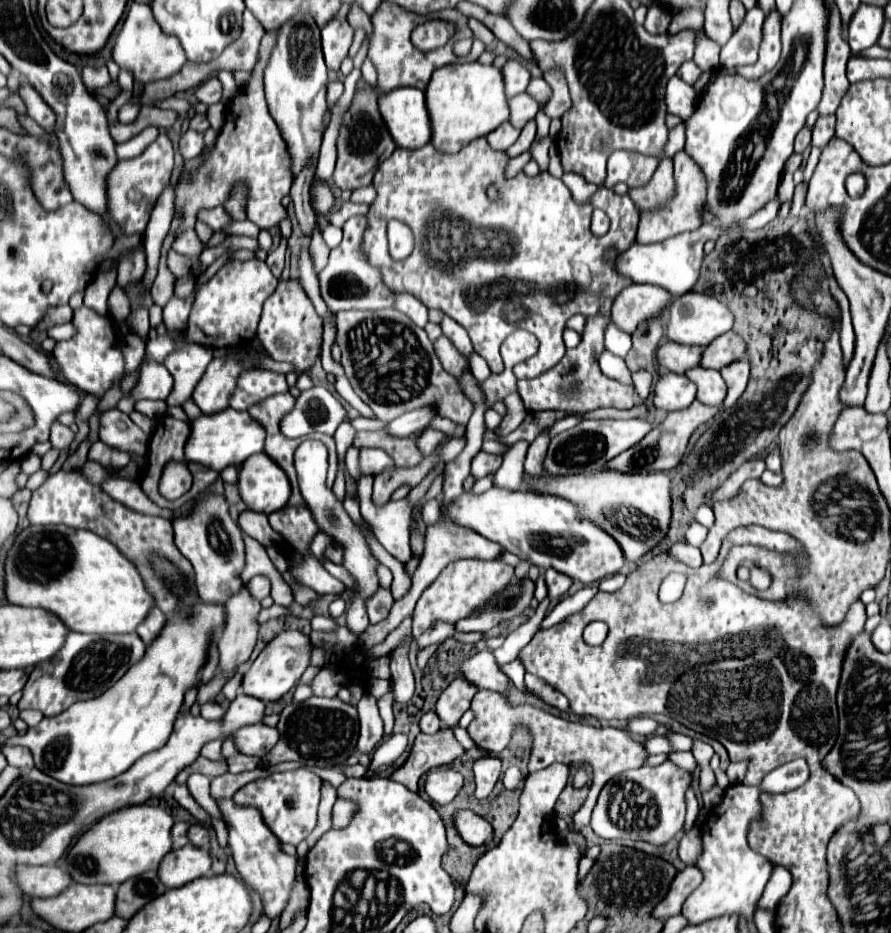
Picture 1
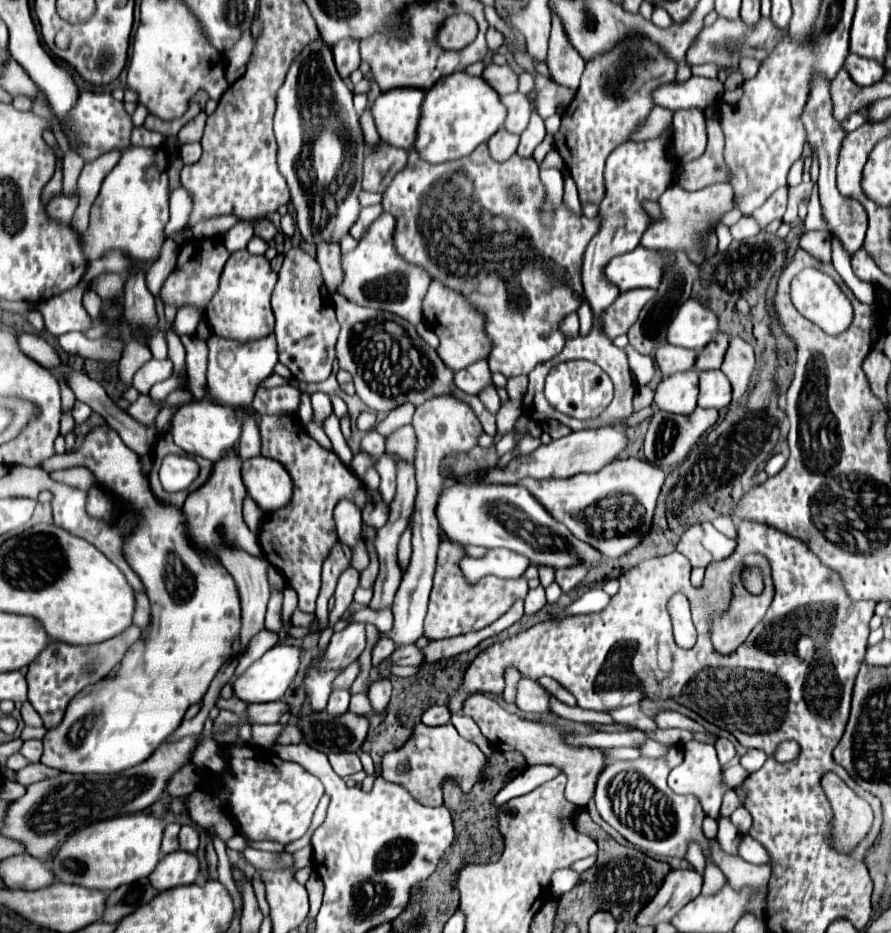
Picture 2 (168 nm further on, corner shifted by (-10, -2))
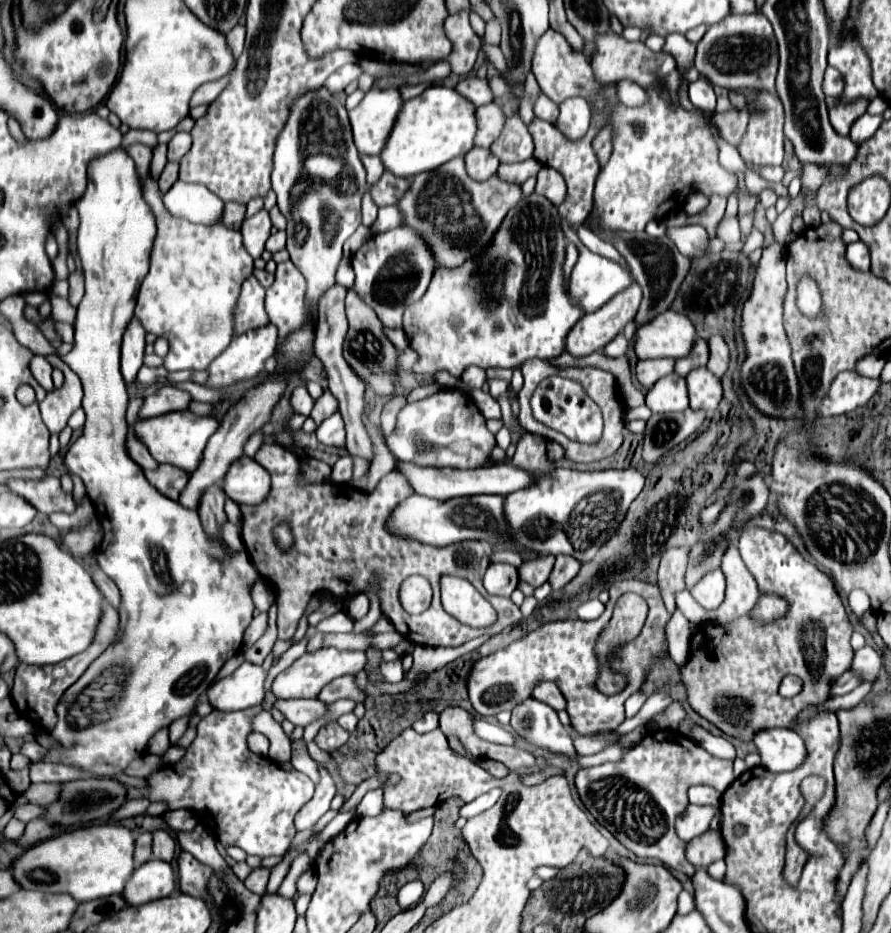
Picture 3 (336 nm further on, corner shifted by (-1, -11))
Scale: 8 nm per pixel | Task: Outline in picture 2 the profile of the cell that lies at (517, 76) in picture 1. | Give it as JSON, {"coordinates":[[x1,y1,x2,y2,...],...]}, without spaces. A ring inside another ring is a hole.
{"coordinates":[[488,64,482,72,482,78,500,94,512,94,518,88,518,74,510,70,510,66,496,66,496,64]]}

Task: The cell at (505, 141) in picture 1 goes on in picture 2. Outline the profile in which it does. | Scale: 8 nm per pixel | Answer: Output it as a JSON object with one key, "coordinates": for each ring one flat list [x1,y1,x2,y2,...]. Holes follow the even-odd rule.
{"coordinates":[[500,128,500,132,496,132,486,144,488,144,490,156,492,156,496,162,504,162,504,160,508,160,508,158,516,152,518,140,520,140,520,136,512,136,510,132,504,132,504,130]]}

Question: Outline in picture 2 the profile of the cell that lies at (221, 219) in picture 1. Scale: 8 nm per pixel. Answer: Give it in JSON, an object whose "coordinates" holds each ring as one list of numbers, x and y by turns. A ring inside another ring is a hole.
{"coordinates":[[262,220,258,226,256,226,256,234,258,236,262,236,264,240,274,240,274,236,276,236,276,226,270,222,270,220]]}

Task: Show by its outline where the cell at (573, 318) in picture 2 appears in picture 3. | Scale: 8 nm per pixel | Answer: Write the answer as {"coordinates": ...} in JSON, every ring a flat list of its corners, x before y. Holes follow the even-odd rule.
{"coordinates":[[533,193,509,211,499,233,481,257,481,263,467,261,457,269,437,269,427,293,417,303,409,305,403,317,403,329,409,343,419,353,419,361,413,371,421,375,437,375,439,371,447,371,459,379,471,365,481,369,515,369,531,357,559,357,565,351,567,333,581,317,579,307,571,303,563,289,561,267,565,259,565,245,567,239,561,231,557,207,543,195]]}

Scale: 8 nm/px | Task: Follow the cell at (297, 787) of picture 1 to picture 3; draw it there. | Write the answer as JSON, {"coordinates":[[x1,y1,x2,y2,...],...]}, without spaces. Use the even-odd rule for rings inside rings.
{"coordinates":[[251,707,245,711,233,711,233,713,223,713,223,711,213,711,211,715,203,717,201,723,197,725,197,737,195,741,187,747,187,755,159,773,153,773,149,781,149,789,131,789,129,787,129,799,135,797,147,797,149,801,165,801,169,809,191,809,207,821,207,825,213,829,215,837,219,839,221,845,237,845,241,847,247,855,257,855,257,857,269,857,269,855,285,855,293,837,295,837,295,825,293,819,299,813,299,809,313,797,315,785,313,781,299,773,299,771,287,771,279,767,275,761,267,757,259,757,249,751,247,747,247,735,251,733,251,719,255,713,259,713,261,707]]}

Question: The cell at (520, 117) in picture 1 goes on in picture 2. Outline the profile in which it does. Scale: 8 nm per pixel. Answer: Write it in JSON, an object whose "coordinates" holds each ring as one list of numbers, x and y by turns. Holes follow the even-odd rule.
{"coordinates":[[514,92,514,94,508,94,508,96,502,96,500,102,506,106,508,114,506,114,506,120,504,120,504,130,512,132,512,134,520,134,524,132,524,128,528,126,528,118,530,118,530,102,528,102,528,96,520,94,520,92]]}

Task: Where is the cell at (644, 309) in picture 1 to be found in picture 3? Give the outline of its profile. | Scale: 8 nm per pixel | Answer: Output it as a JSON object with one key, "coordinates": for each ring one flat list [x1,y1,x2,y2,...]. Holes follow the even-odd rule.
{"coordinates":[[633,283,629,289,625,289,623,293,615,295,607,305,603,305,599,311,595,313,587,313,583,315,577,323,575,323,575,329,571,329,571,333,567,335,567,351,575,357,579,355,589,355,597,349,603,349,609,341,613,341,621,329,635,317,637,309,639,309,639,303,641,303,641,289,637,283]]}

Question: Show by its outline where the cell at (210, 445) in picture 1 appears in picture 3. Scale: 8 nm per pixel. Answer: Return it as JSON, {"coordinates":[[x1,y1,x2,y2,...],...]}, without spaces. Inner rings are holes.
{"coordinates":[[191,411,165,413,159,417,151,417,151,419,143,419,135,423,135,433,139,433,141,441,147,445,155,461,171,463,187,471,193,471,199,465,207,439,217,429,219,429,219,421,215,417,199,417,199,415,193,415]]}

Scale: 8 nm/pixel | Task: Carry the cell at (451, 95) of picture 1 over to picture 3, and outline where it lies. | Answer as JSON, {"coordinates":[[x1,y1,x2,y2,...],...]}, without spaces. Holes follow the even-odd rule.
{"coordinates":[[433,85,419,97,405,101,387,139,387,149,381,153,385,169,391,169,397,177,413,177,423,171,433,171,455,157,465,157,475,145,475,109,461,93,445,85]]}

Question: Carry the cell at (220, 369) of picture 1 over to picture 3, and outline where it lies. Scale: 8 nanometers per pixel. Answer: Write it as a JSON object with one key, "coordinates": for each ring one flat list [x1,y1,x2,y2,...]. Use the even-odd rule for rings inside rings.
{"coordinates":[[273,325,255,329,255,331,247,331,241,337,235,337,231,345,219,357,215,357,211,365,207,367,209,379,205,385,209,389,223,389,223,387,259,377,265,371,265,361,275,355,275,337,277,337,277,329]]}

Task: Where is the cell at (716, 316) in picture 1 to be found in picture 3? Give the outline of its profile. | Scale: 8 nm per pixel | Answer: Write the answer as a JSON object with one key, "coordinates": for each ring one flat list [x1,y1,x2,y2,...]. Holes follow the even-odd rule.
{"coordinates":[[669,309,637,331,635,353,639,359,681,359,691,353,695,339,697,333,693,323,683,317,683,313]]}

